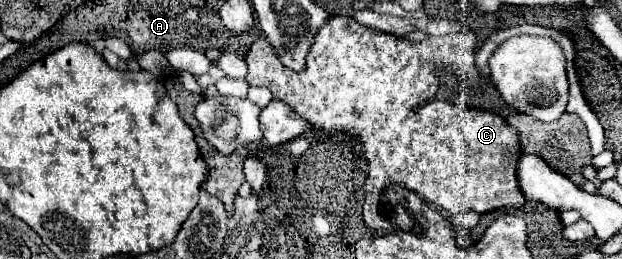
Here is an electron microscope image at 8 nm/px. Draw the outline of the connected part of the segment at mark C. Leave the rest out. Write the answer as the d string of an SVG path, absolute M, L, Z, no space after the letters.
M329 16L311 42L307 68L303 72L295 72L283 66L277 50L261 38L253 42L245 54L249 68L245 80L249 86L269 88L273 98L289 104L313 128L323 132L347 132L349 136L355 136L359 144L363 144L367 158L367 178L363 184L363 220L371 230L387 230L391 228L391 220L383 214L383 198L385 194L393 196L395 190L399 190L395 186L419 194L427 204L443 208L449 214L461 214L469 210L485 214L497 208L521 208L525 204L525 196L517 180L517 162L521 158L519 130L491 110L459 108L435 98L442 85L439 74L447 68L457 72L457 80L465 80L469 86L479 84L479 72L475 68L476 44L475 34L467 31L455 32L453 40L451 36L439 36L427 38L423 42L411 42L397 34L381 30L377 32L373 28L361 26L353 18Z

